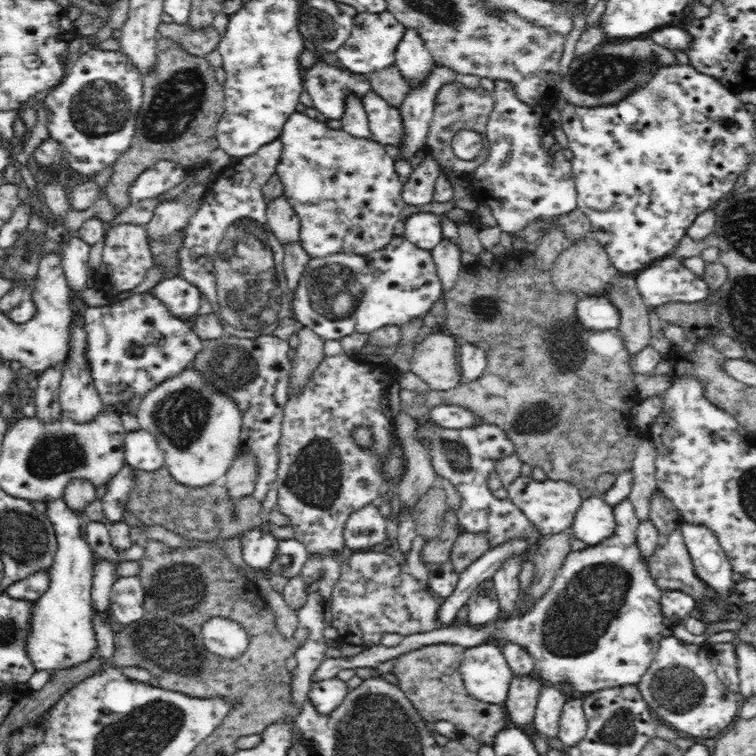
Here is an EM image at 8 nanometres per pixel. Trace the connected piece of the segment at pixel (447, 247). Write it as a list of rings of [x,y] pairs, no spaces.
[[[443,238],[440,244],[431,250],[431,253],[436,263],[436,273],[443,284],[443,290],[447,291],[456,284],[458,273],[464,268],[460,262],[460,246],[452,240]]]

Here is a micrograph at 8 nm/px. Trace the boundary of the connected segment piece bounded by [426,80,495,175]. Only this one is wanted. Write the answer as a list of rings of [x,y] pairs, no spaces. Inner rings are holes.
[[[456,80],[449,83],[436,98],[435,111],[429,126],[426,144],[430,147],[431,155],[437,160],[441,168],[450,169],[459,173],[471,175],[475,168],[482,162],[486,162],[489,153],[484,150],[476,160],[462,160],[454,154],[451,147],[452,140],[458,130],[474,130],[481,135],[485,135],[488,119],[495,108],[495,101],[491,92],[487,92],[482,87],[471,90]]]

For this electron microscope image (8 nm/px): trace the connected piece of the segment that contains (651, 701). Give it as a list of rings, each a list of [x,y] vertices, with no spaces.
[[[671,632],[666,633],[659,642],[655,657],[646,674],[637,684],[651,712],[659,720],[659,724],[675,729],[676,732],[680,732],[680,736],[688,736],[688,740],[720,736],[720,732],[734,723],[734,718],[738,714],[738,704],[742,703],[740,695],[733,693],[720,680],[707,654],[708,648],[705,644],[685,643],[683,640],[678,640]]]

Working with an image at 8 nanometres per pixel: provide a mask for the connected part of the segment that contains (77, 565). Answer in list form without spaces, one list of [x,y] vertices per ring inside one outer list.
[[[60,499],[59,502],[48,503],[46,505],[48,507],[48,519],[50,520],[50,522],[52,522],[52,526],[55,528],[57,550],[54,556],[54,562],[48,571],[50,572],[50,586],[48,590],[46,590],[46,592],[40,598],[38,598],[37,601],[33,601],[32,616],[30,617],[30,620],[28,620],[29,631],[26,633],[25,636],[25,652],[29,656],[29,660],[36,670],[56,671],[58,669],[69,669],[70,667],[75,667],[76,665],[79,665],[84,661],[88,661],[92,658],[97,657],[97,640],[95,637],[95,630],[93,629],[94,624],[92,620],[94,619],[94,616],[91,601],[91,587],[93,586],[93,575],[95,566],[92,565],[94,564],[94,561],[92,561],[92,558],[94,558],[94,552],[91,549],[91,545],[88,544],[87,539],[84,539],[84,537],[82,537],[82,529],[80,529],[80,526],[82,526],[83,522],[81,522],[81,520],[77,518],[77,514],[75,514],[75,512],[68,508],[63,499]]]

